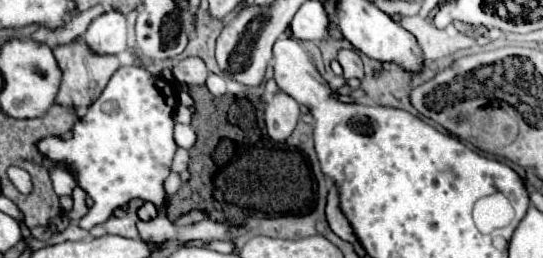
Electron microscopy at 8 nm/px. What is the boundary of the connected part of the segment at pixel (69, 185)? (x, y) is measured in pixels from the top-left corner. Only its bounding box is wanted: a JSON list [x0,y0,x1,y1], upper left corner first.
[53,168,77,196]

